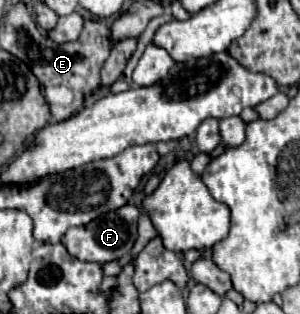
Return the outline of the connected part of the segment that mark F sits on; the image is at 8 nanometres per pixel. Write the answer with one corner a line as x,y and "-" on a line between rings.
124,205
112,213
106,213
98,219
94,219
88,225
82,227
70,227
66,231
66,235
62,237
64,247
68,249
70,255
74,255
80,261
96,261
96,263
108,263
108,261
116,261
122,255
130,253
136,237
138,237
138,207
134,205

